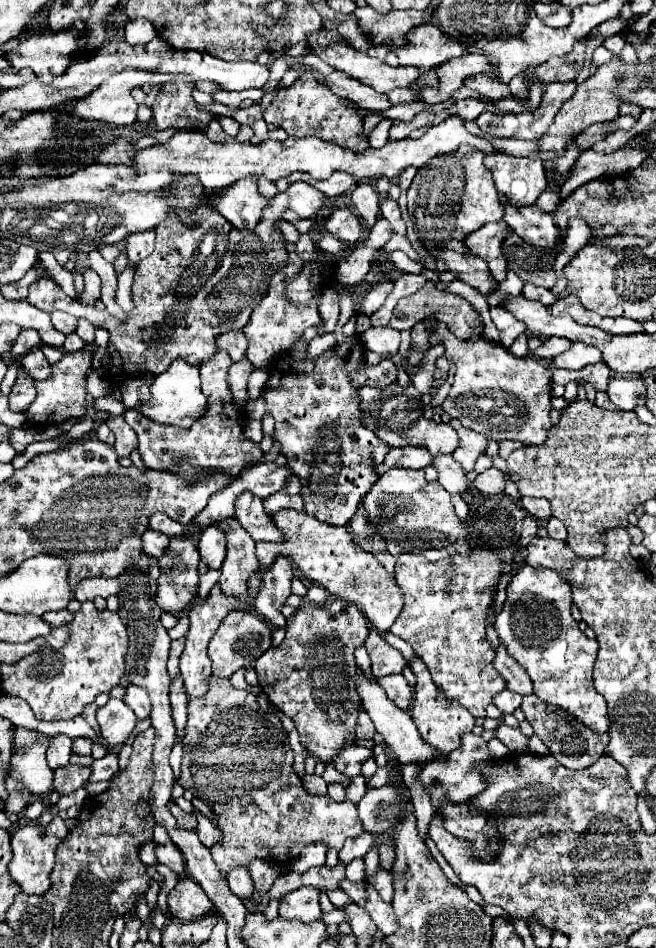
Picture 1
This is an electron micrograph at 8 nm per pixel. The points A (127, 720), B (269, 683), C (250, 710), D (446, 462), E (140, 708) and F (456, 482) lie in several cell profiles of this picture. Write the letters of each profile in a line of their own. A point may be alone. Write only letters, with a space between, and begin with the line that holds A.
A
B
C
D F
E

